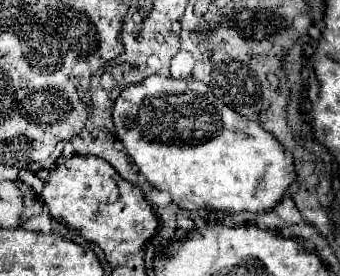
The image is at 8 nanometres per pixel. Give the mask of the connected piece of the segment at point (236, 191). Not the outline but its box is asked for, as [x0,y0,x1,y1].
[113,75,295,213]

